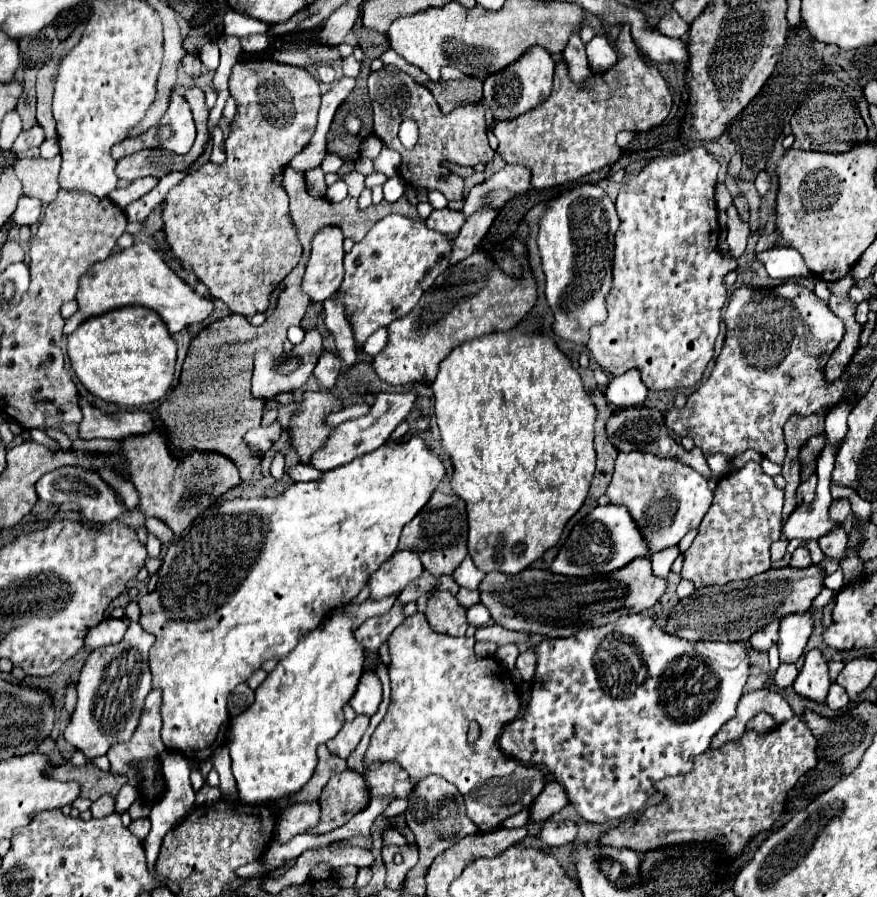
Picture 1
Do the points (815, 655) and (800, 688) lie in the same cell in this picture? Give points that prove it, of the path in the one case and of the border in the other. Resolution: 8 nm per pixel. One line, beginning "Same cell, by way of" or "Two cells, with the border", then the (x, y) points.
Same cell, by way of (810, 672)

